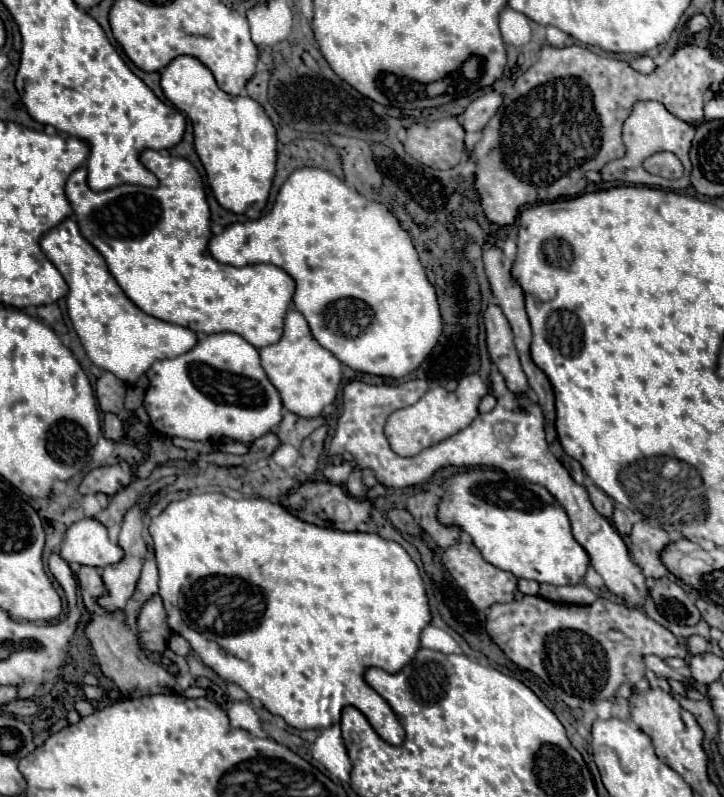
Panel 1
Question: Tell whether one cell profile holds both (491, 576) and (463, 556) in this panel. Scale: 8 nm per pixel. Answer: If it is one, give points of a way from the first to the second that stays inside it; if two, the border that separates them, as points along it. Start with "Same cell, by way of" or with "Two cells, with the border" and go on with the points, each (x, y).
Same cell, by way of (477, 568)

